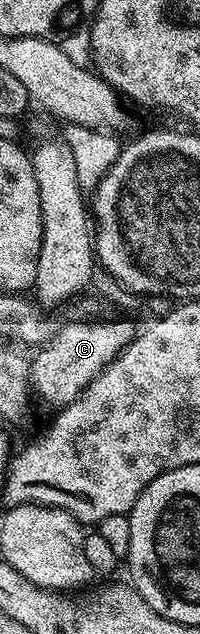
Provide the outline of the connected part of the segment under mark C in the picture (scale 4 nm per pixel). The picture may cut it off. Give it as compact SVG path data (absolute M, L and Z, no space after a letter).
M124 318L113 322L101 320L71 320L57 329L47 343L35 351L36 359L30 362L30 386L44 402L55 408L70 405L73 400L109 366L138 333L138 326Z

